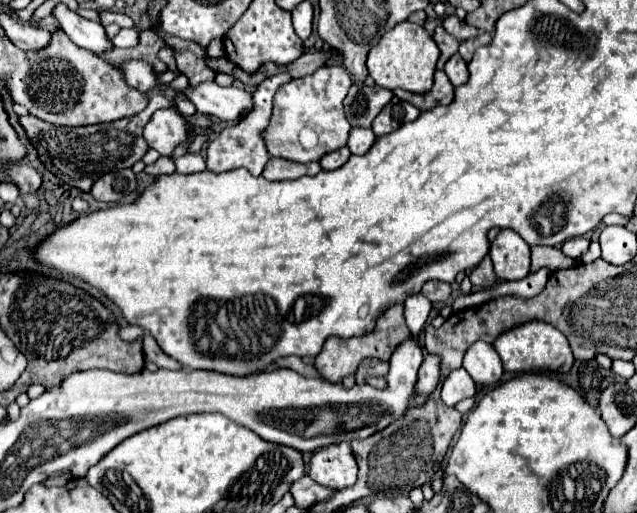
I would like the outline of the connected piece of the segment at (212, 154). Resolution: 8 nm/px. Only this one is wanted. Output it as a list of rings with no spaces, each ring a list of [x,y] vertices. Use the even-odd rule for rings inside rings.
[[[277,73],[273,77],[267,77],[253,93],[253,101],[255,101],[255,111],[251,115],[247,115],[245,119],[241,119],[237,125],[233,127],[225,127],[221,131],[221,135],[213,141],[209,141],[209,149],[207,149],[207,169],[213,173],[223,173],[223,171],[231,171],[231,169],[239,169],[245,167],[251,171],[251,175],[259,177],[265,169],[265,163],[269,159],[267,153],[267,145],[263,139],[263,131],[269,125],[269,117],[273,113],[273,97],[275,91],[279,89],[279,85],[291,81],[289,73]]]

